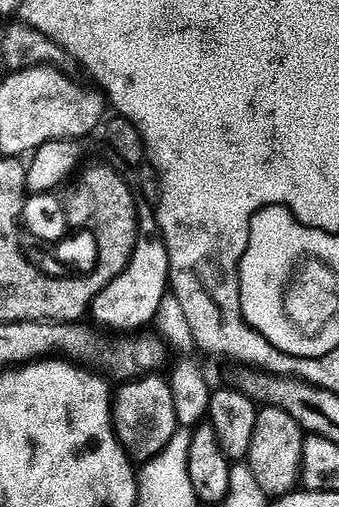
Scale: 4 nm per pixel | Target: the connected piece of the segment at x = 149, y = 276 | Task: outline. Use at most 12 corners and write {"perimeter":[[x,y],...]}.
{"perimeter":[[138,240],[119,276],[91,301],[91,317],[137,331],[169,285],[160,240]]}

